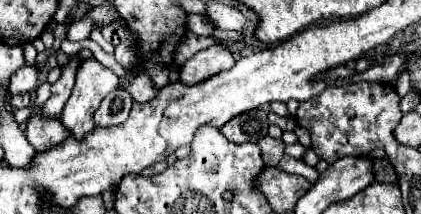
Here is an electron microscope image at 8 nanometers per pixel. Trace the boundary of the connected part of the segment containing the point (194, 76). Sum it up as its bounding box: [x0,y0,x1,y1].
[178,45,234,85]

